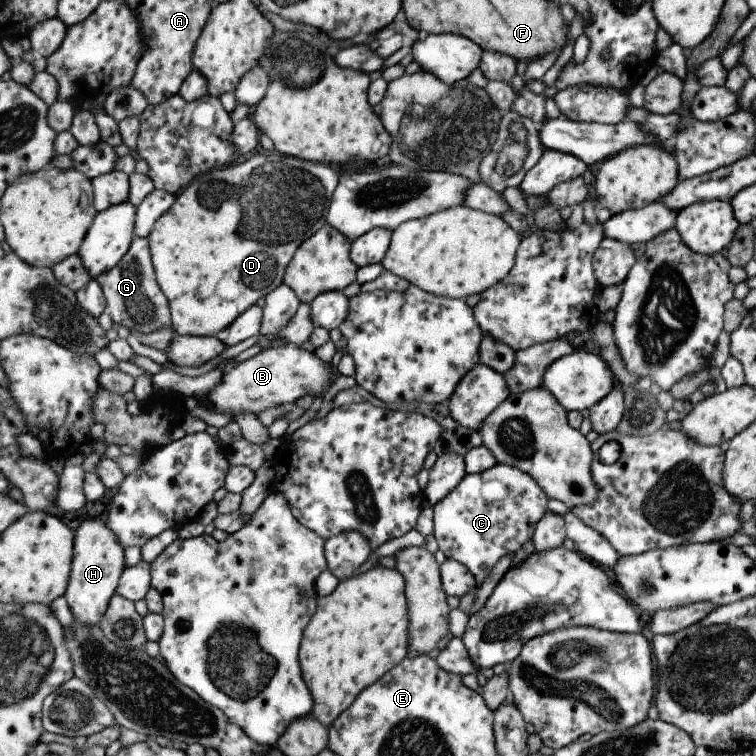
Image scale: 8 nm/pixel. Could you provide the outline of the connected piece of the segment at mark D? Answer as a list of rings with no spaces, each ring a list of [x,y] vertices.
[[[256,151],[248,157],[242,157],[236,163],[211,169],[198,174],[189,180],[187,188],[183,188],[175,197],[173,204],[157,217],[148,234],[148,249],[150,261],[156,276],[156,284],[168,300],[170,308],[171,329],[177,335],[187,336],[216,336],[220,330],[229,326],[246,308],[253,305],[259,298],[264,298],[283,284],[283,273],[291,260],[297,246],[310,235],[313,235],[321,226],[325,225],[325,207],[329,207],[330,197],[336,188],[337,174],[330,170],[329,165],[310,161],[303,161],[294,157],[280,155],[276,152],[267,153]]]

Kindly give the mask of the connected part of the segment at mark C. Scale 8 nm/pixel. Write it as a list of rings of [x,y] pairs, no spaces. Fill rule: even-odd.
[[[497,463],[480,474],[465,474],[457,486],[432,507],[432,535],[437,549],[446,559],[463,564],[478,586],[502,555],[514,554],[532,538],[537,520],[548,509],[547,500],[547,496],[533,478],[510,465]]]

